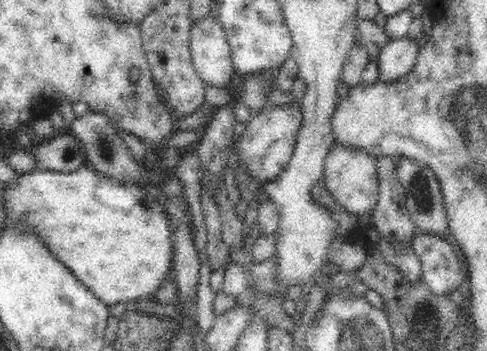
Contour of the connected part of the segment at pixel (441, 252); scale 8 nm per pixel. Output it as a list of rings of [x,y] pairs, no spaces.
[[[416,230],[410,248],[422,264],[422,282],[436,294],[450,294],[464,282],[464,260],[444,238]]]

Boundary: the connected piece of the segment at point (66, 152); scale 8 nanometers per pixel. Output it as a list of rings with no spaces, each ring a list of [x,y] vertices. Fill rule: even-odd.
[[[74,134],[50,138],[44,142],[34,142],[32,154],[36,158],[38,170],[48,172],[74,172],[84,164],[84,152]]]

